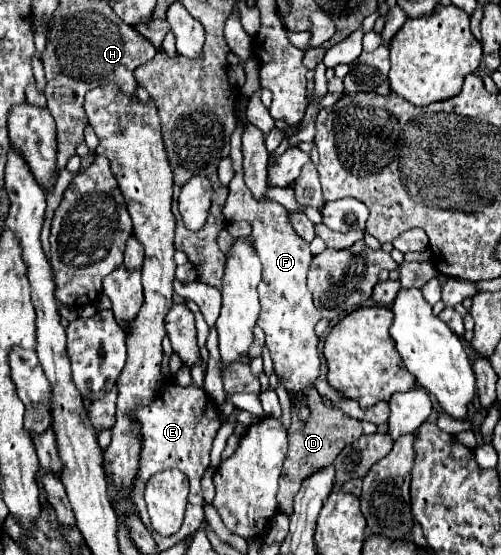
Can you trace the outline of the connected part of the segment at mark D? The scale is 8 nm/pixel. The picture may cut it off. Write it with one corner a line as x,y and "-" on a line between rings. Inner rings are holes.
309,387
305,389
305,403
311,411
311,417
307,419
307,423
301,423
299,413
295,403
291,401
291,425
289,425
289,451
283,463
283,473
279,479
279,491
277,491
277,509
283,511
285,515
293,513
293,497
297,495
301,483
311,477
313,473
329,467
333,463
333,459
341,453
343,447
351,445
353,441
357,441
363,435
361,429
361,421
345,415
339,409
331,409
327,405
321,403
319,393

